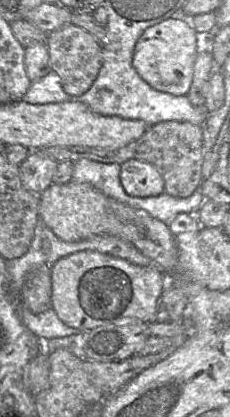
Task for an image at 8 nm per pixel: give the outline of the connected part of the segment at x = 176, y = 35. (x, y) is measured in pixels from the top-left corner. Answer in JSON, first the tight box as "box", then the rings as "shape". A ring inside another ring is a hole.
{"box":[133,19,202,96],"shape":[[[167,19],[147,28],[139,38],[134,49],[133,66],[141,78],[155,90],[175,96],[187,95],[202,41],[202,37],[192,28],[190,19]]]}

